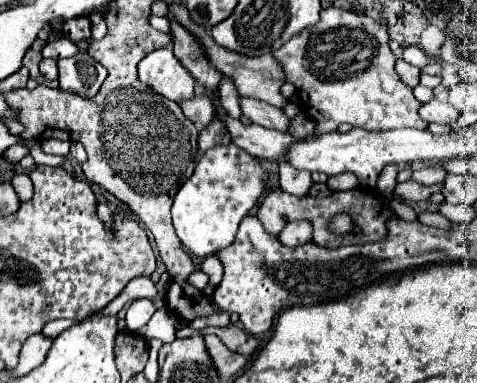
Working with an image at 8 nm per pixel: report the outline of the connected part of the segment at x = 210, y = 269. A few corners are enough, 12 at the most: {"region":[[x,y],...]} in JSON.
{"region":[[207,256],[201,270],[209,276],[203,294],[211,298],[221,282],[223,264],[217,256]]}

